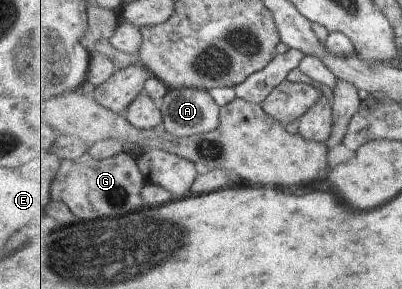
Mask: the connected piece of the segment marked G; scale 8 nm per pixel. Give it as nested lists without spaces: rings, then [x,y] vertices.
[[[126,151],[107,160],[99,160],[90,153],[75,159],[65,158],[51,177],[54,201],[68,205],[80,221],[99,221],[142,210],[145,202],[141,193],[146,181],[137,160]]]

